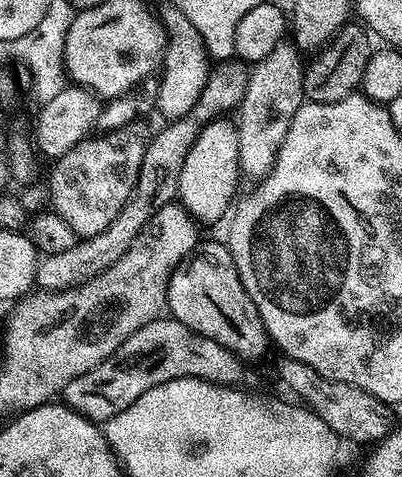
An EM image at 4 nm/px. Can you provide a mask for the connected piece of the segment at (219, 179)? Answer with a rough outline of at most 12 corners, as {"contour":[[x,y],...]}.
{"contour":[[212,121],[182,163],[179,204],[220,221],[242,182],[236,122]]}

